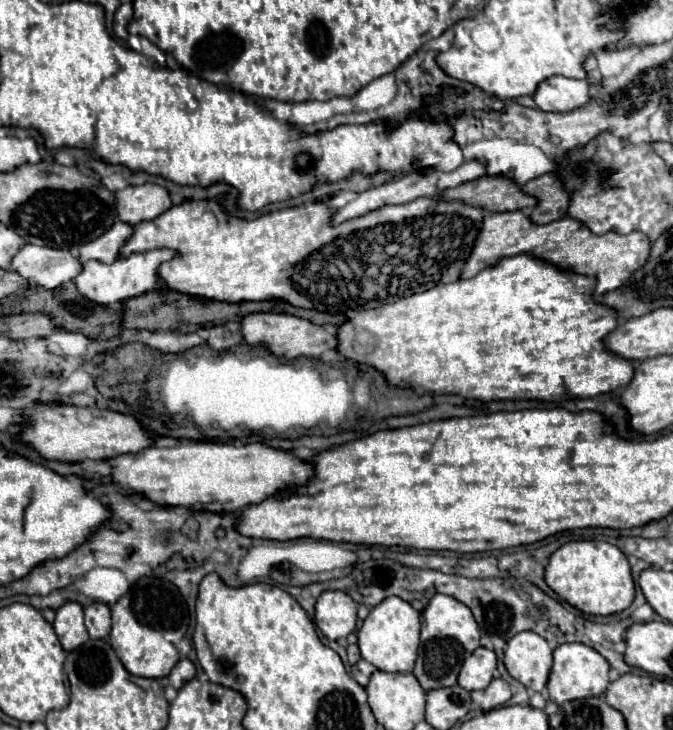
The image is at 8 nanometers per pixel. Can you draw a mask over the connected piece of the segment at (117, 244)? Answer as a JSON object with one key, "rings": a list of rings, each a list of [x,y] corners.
{"rings":[[[115,222],[105,236],[99,236],[97,240],[91,240],[89,244],[79,246],[79,260],[99,260],[103,264],[113,264],[117,260],[119,248],[125,244],[125,240],[131,236],[131,226],[125,222]]]}

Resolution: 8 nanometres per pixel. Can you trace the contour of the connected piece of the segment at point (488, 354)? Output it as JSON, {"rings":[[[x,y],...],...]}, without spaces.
{"rings":[[[527,254],[513,256],[513,258],[501,258],[497,264],[483,268],[475,278],[469,280],[457,280],[451,284],[437,284],[431,290],[425,290],[421,294],[413,294],[407,298],[401,298],[397,302],[385,304],[381,308],[373,310],[361,310],[355,316],[347,318],[339,330],[337,330],[337,352],[345,356],[347,360],[355,360],[357,364],[367,364],[379,370],[387,384],[399,386],[403,382],[407,388],[423,388],[431,392],[433,396],[445,396],[445,394],[457,394],[467,400],[479,400],[479,402],[491,402],[491,400],[541,400],[541,402],[563,402],[563,400],[573,400],[573,398],[593,398],[605,392],[615,392],[617,388],[623,388],[631,382],[633,378],[633,366],[629,360],[619,358],[611,352],[605,350],[603,338],[617,328],[619,320],[613,310],[607,306],[601,306],[589,298],[589,292],[593,288],[593,282],[587,276],[573,274],[567,270],[559,270],[549,262],[531,258]]]}

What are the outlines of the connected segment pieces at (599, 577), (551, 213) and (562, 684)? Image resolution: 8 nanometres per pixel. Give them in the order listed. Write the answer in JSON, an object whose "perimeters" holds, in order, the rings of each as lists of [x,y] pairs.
{"perimeters":[[[[603,540],[567,542],[555,550],[545,568],[545,582],[561,600],[567,600],[571,606],[591,616],[617,614],[635,600],[635,582],[627,556],[617,546]]],[[[543,174],[521,186],[521,192],[537,198],[537,206],[529,214],[533,224],[547,224],[565,216],[569,194],[563,190],[557,174]]],[[[561,644],[553,652],[553,670],[547,682],[547,692],[551,702],[563,704],[567,700],[577,698],[591,698],[591,696],[603,696],[609,684],[609,662],[593,648],[585,644]]]]}

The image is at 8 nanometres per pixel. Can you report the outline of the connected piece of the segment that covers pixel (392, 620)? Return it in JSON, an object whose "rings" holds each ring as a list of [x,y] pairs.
{"rings":[[[395,596],[385,598],[379,606],[371,610],[371,614],[365,618],[357,634],[361,656],[383,672],[409,674],[413,672],[413,664],[417,658],[419,630],[421,630],[421,614],[409,602]]]}

